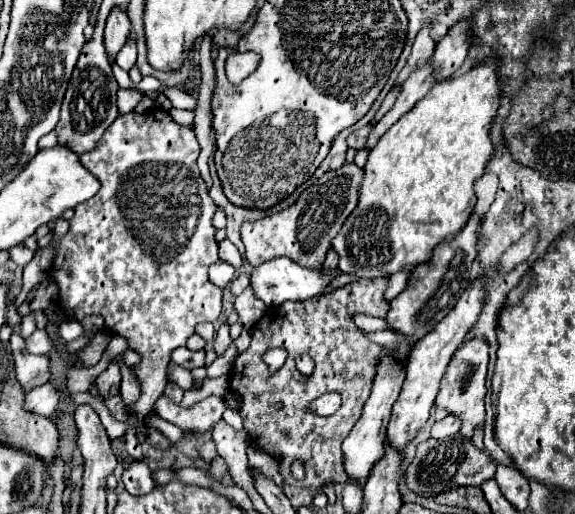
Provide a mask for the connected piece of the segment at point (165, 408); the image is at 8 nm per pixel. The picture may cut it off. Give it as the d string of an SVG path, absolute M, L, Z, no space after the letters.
M209 396L189 408L173 404L167 398L159 398L155 404L155 414L177 424L181 430L189 430L189 432L213 430L213 426L221 420L223 410L225 410L223 398L217 396Z

